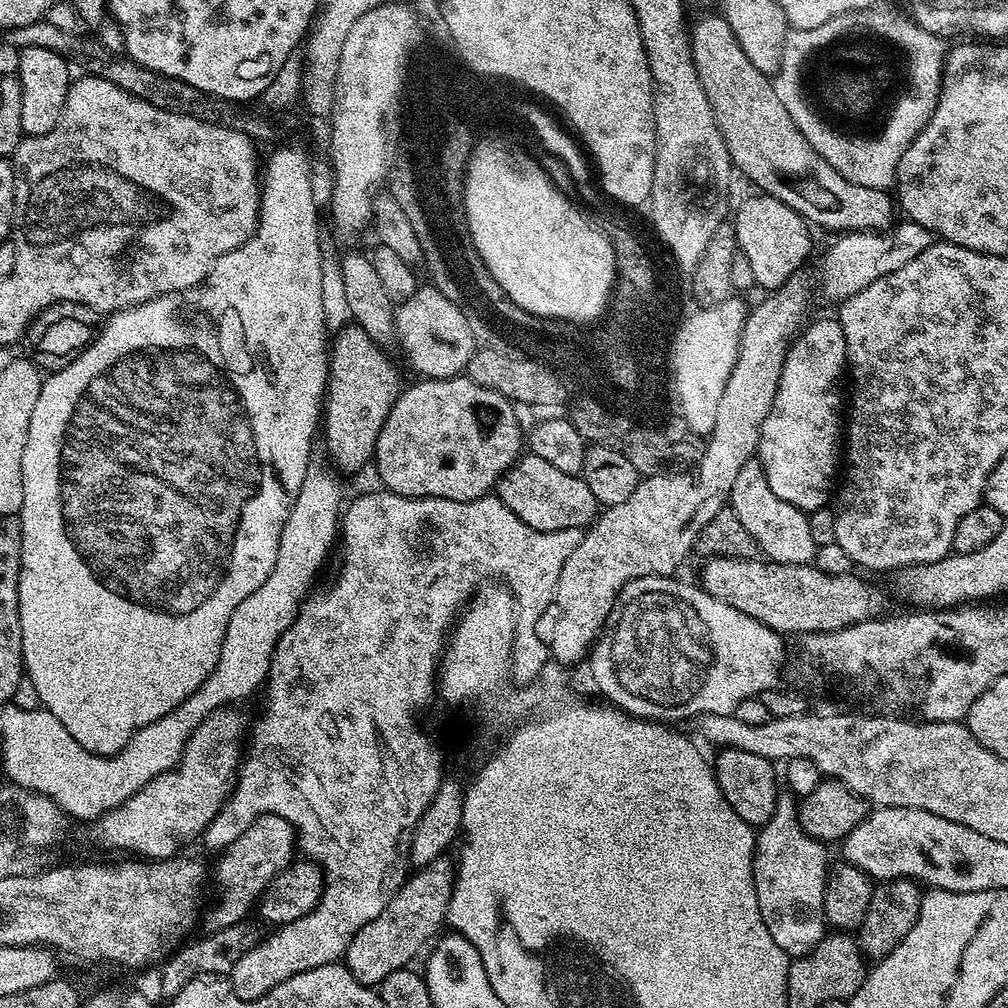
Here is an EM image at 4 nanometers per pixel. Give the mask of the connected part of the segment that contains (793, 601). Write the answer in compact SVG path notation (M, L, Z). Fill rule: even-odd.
M714 556L703 561L704 569L700 572L699 587L706 594L718 598L718 602L726 602L726 606L734 606L734 610L742 610L742 614L750 614L758 622L770 626L775 632L836 632L840 628L851 628L853 624L863 620L875 620L885 615L888 600L884 592L876 584L867 584L857 574L847 576L831 576L822 574L812 564L775 564L767 558L722 558Z

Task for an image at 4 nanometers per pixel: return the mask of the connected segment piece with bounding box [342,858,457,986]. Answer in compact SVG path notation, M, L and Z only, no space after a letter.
M439 858L417 867L394 894L394 898L390 898L386 910L382 910L374 922L366 922L366 926L354 934L342 960L358 982L378 986L386 977L394 974L394 970L409 967L413 963L411 960L437 939L441 931L439 928L443 929L448 919L456 874L453 861L451 864L448 858Z

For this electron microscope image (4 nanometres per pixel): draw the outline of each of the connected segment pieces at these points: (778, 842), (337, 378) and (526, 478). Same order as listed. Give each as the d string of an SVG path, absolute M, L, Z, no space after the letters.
M784 790L777 795L776 809L758 832L756 837L756 857L752 859L752 877L756 883L756 897L760 910L764 914L766 926L771 930L774 942L782 946L782 950L790 958L805 956L813 952L818 942L826 935L824 919L824 887L828 881L830 859L823 843L815 840L800 824L800 809L797 797Z
M355 326L341 327L331 341L328 387L322 405L322 440L324 436L324 444L328 447L327 459L341 473L356 472L367 460L369 463L375 457L378 434L394 402L400 397L400 376L384 352L387 351L381 345L375 344Z
M524 454L500 477L494 489L502 503L510 506L526 526L534 530L587 529L597 519L598 505L583 475L572 475L558 470L553 463L531 454Z

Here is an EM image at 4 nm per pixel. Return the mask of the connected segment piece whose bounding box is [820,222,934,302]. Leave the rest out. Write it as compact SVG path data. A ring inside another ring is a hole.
M911 222L893 223L887 230L869 230L866 232L845 232L837 235L836 240L824 252L820 260L820 288L835 302L843 302L854 294L866 290L870 282L902 270L906 262L914 262L918 254L931 246L934 233Z

